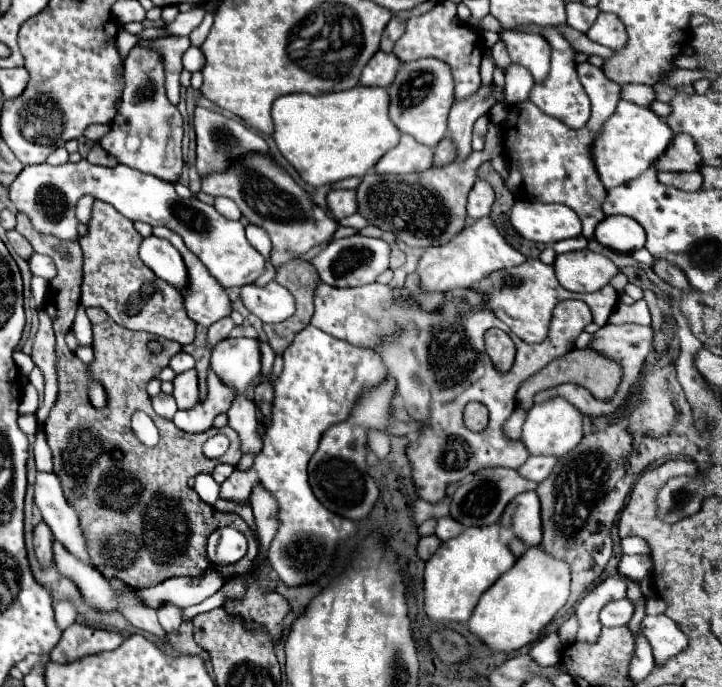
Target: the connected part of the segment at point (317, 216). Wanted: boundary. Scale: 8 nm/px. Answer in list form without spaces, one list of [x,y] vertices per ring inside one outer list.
[[[263,154],[247,156],[223,174],[205,176],[203,192],[211,196],[231,198],[251,224],[261,224],[261,228],[269,232],[269,238],[273,242],[271,262],[275,268],[291,260],[293,254],[303,254],[317,244],[329,242],[339,228],[339,222],[335,218],[319,208],[283,168],[273,164],[273,160]]]

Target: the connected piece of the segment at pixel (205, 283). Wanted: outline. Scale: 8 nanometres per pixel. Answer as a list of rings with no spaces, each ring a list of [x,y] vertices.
[[[163,226],[153,228],[153,234],[159,236],[159,238],[169,240],[169,242],[181,252],[181,256],[183,256],[183,260],[185,260],[185,268],[189,270],[189,284],[185,286],[185,292],[183,292],[183,304],[185,304],[187,316],[189,316],[195,324],[201,324],[201,326],[211,326],[211,324],[215,324],[217,320],[229,316],[233,308],[231,308],[231,302],[229,302],[229,298],[227,298],[227,292],[221,288],[221,284],[219,284],[215,278],[209,276],[207,268],[205,268],[205,266],[201,264],[201,260],[183,244],[181,236],[175,234],[175,232],[169,230],[169,228],[163,228]]]

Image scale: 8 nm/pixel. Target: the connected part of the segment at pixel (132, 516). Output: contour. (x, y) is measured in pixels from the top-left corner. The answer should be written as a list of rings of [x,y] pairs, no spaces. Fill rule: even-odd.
[[[17,212],[17,226],[15,230],[19,234],[23,234],[35,252],[47,252],[57,266],[57,276],[53,280],[49,280],[47,286],[47,294],[45,294],[45,312],[49,314],[49,318],[53,320],[53,330],[57,336],[57,344],[55,344],[55,354],[57,354],[57,378],[59,378],[59,396],[55,406],[51,408],[49,418],[43,424],[43,432],[47,438],[47,444],[53,452],[53,466],[55,466],[55,474],[61,480],[61,486],[65,488],[65,496],[69,496],[69,502],[73,504],[73,508],[77,508],[79,520],[81,520],[81,528],[85,532],[85,542],[89,548],[89,556],[93,560],[93,566],[105,576],[105,578],[117,578],[121,582],[125,582],[131,588],[149,588],[153,584],[165,582],[167,578],[173,576],[193,576],[199,578],[205,574],[209,560],[205,558],[205,548],[207,548],[207,538],[211,532],[215,532],[215,528],[223,528],[223,526],[231,526],[237,528],[249,542],[249,550],[247,550],[247,558],[239,560],[233,566],[221,568],[219,572],[227,572],[227,580],[233,578],[241,578],[243,580],[255,580],[255,570],[253,570],[253,560],[257,556],[257,542],[249,530],[249,526],[245,524],[245,520],[237,514],[227,514],[227,512],[215,512],[209,504],[205,504],[191,488],[189,488],[189,478],[197,476],[197,474],[211,474],[213,468],[219,462],[225,464],[237,464],[241,458],[241,450],[239,450],[239,438],[231,428],[223,428],[223,434],[229,436],[231,446],[229,450],[223,454],[223,458],[219,460],[209,460],[203,456],[201,448],[205,444],[207,438],[219,434],[221,430],[217,428],[209,428],[205,434],[191,434],[191,432],[181,432],[171,420],[161,418],[159,414],[153,412],[151,408],[151,400],[145,392],[145,384],[149,380],[153,380],[167,364],[169,360],[181,352],[181,344],[173,342],[173,340],[165,340],[159,336],[153,336],[149,332],[133,332],[127,328],[117,326],[113,320],[109,320],[107,312],[101,308],[87,308],[87,316],[93,324],[93,352],[95,352],[95,362],[91,368],[87,368],[75,354],[71,354],[71,350],[65,344],[65,334],[69,332],[73,318],[75,318],[75,310],[80,304],[80,287],[83,280],[83,252],[77,240],[57,240],[55,236],[41,236],[31,224],[29,218],[23,212]],[[53,246],[65,246],[69,250],[69,258],[59,256]],[[151,340],[157,340],[163,350],[159,354],[153,354],[147,344]],[[89,378],[99,378],[105,386],[107,392],[107,408],[105,410],[95,410],[89,400],[87,400],[87,382]],[[143,410],[151,416],[151,420],[157,424],[159,428],[159,444],[157,446],[145,446],[143,442],[139,442],[133,436],[131,430],[131,416]]]

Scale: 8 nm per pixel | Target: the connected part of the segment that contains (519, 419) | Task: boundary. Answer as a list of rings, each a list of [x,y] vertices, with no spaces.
[[[516,407],[511,417],[503,425],[503,432],[507,437],[520,438],[526,414],[521,407]]]

